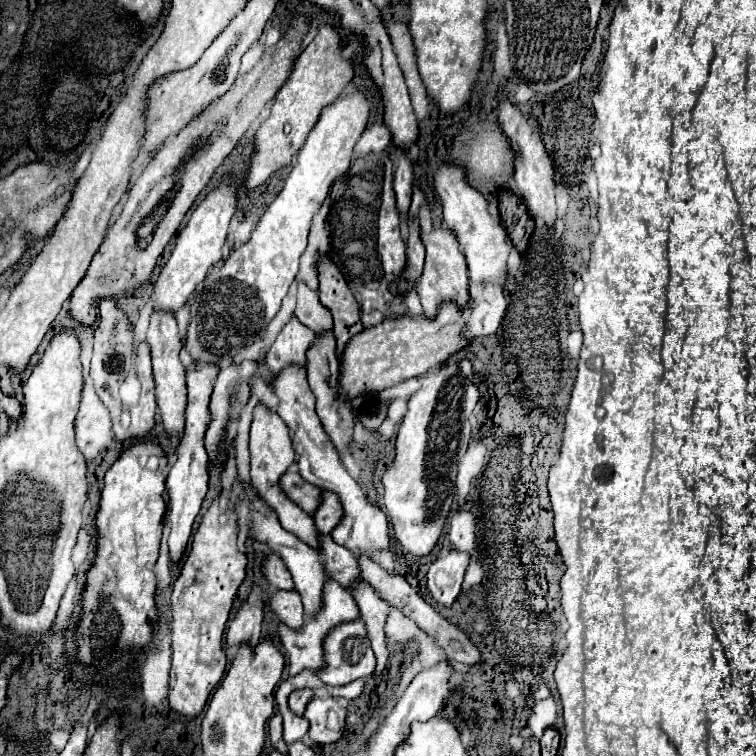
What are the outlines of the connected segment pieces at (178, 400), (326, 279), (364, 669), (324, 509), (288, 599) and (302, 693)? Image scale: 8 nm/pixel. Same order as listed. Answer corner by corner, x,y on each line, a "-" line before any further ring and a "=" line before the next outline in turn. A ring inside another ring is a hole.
152,310
150,314
150,326
146,332
146,342
152,352
152,366
154,366
154,380
156,380
156,402
158,410
162,414
162,422
166,430
170,432
172,440
180,440
182,428
184,428
184,410
186,410
186,368
180,362
180,348
182,338
178,332
176,316
172,312
164,310
=
320,256
318,262
320,276
320,302
330,310
334,318
334,338
338,342
338,358
352,336
364,330
360,320
360,306
348,288
348,282
328,256
=
362,620
350,622
350,624
340,624
338,628
334,628
328,638
324,640
324,652
326,652
326,662
328,666
324,670
318,672
320,680
328,686
344,686
354,682
356,678
364,678
370,676
376,668
376,656
372,652
370,640
368,640
368,632
364,628
-
354,646
354,652
352,652
=
324,490
322,504
314,514
316,528
324,534
330,534
332,528
336,528
336,524
340,524
342,516
344,516
344,510
342,510
342,504
340,504
340,498
336,494
=
280,590
276,596
270,598
270,608
280,616
288,628
302,628
304,626
304,608
302,600
296,592
=
308,688
292,692
292,694
290,694
290,708
292,708
292,712
294,712
296,716
302,716
304,710
306,710
306,704
310,702
312,696
314,696
314,690
308,690

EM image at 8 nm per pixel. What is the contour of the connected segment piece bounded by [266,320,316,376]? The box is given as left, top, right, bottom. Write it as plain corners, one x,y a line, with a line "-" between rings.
298,320
286,324
266,354
266,362
272,374
276,376
276,372
280,372
280,368
288,368
288,364
300,364
306,368
306,352
314,338
314,332

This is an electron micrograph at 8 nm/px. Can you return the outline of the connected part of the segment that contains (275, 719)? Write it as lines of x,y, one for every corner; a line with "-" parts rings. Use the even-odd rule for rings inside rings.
278,712
268,720
268,736
270,736
272,746
274,746
278,752
282,752
282,754
288,752
288,746
286,746
286,742
282,740
282,716
280,716

